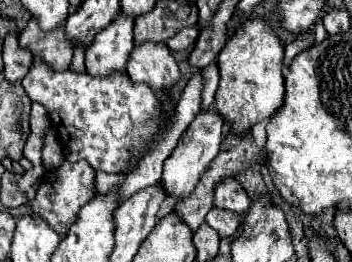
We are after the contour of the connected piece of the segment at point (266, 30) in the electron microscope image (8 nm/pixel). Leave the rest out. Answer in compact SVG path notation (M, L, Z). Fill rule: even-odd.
M250 18L228 38L218 54L220 84L216 90L214 106L230 122L234 132L246 132L262 118L270 118L284 100L282 76L284 46L266 18Z

